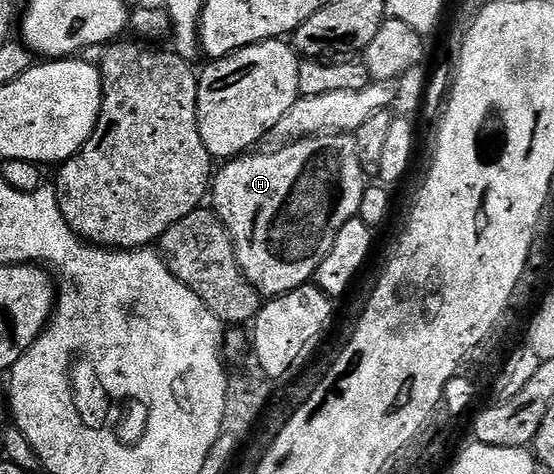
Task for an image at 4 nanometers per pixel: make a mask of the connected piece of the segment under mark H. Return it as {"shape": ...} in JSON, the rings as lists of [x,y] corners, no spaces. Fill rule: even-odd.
{"shape":[[[321,133],[317,137],[301,137],[297,141],[280,144],[272,153],[252,152],[228,160],[223,170],[214,174],[209,190],[214,212],[219,214],[235,244],[235,254],[248,281],[264,298],[279,297],[314,278],[317,267],[337,231],[359,216],[361,195],[369,184],[363,172],[357,143],[350,133]]]}

